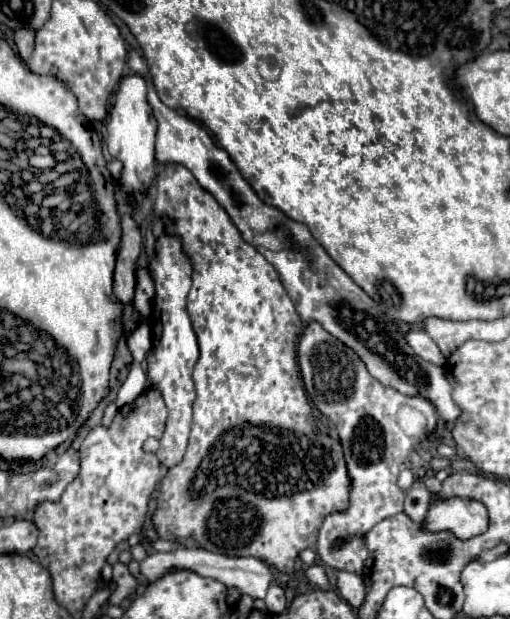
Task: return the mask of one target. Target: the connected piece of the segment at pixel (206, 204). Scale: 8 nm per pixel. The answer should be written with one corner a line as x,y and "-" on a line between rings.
167,164
167,168
157,174
155,206
153,208
155,208
157,216
169,216
169,218
175,220
175,224
165,228
165,232
177,234
177,236
183,238
183,248
193,262
193,286
191,286
191,292
189,292
187,312
191,316
193,330
197,334
197,342
199,342
199,350
201,350
199,362
195,364
195,370
193,370
197,400
193,404
193,424
191,424
189,446
187,446
183,462
169,468
163,482
161,482
159,498
157,498
157,510
153,514
153,526
159,534
159,538
163,538
163,540
181,542
183,546
193,544
193,546
205,548
209,552
225,554
225,556
255,556
255,558
265,560
269,566
281,570
285,574
293,574
297,554
305,548
315,546
317,528
321,526
321,520
329,512
337,512
337,508
345,508
345,500
349,500
349,476
347,476
341,444
333,442
333,446
331,446
331,442
327,442
327,436
315,436
313,412
311,412
311,406
307,402
307,396
305,396
305,390
303,390
303,380
301,380
299,366
297,366
297,360
295,360
297,338
303,330
301,318
297,316
295,306
293,306
287,290
283,288
277,270
257,252
257,248
253,248
249,242
243,240
243,236
239,234
239,230
231,222
229,214
225,212
225,208
207,190
203,190
199,186
199,182
195,180
191,170
187,170
181,164

